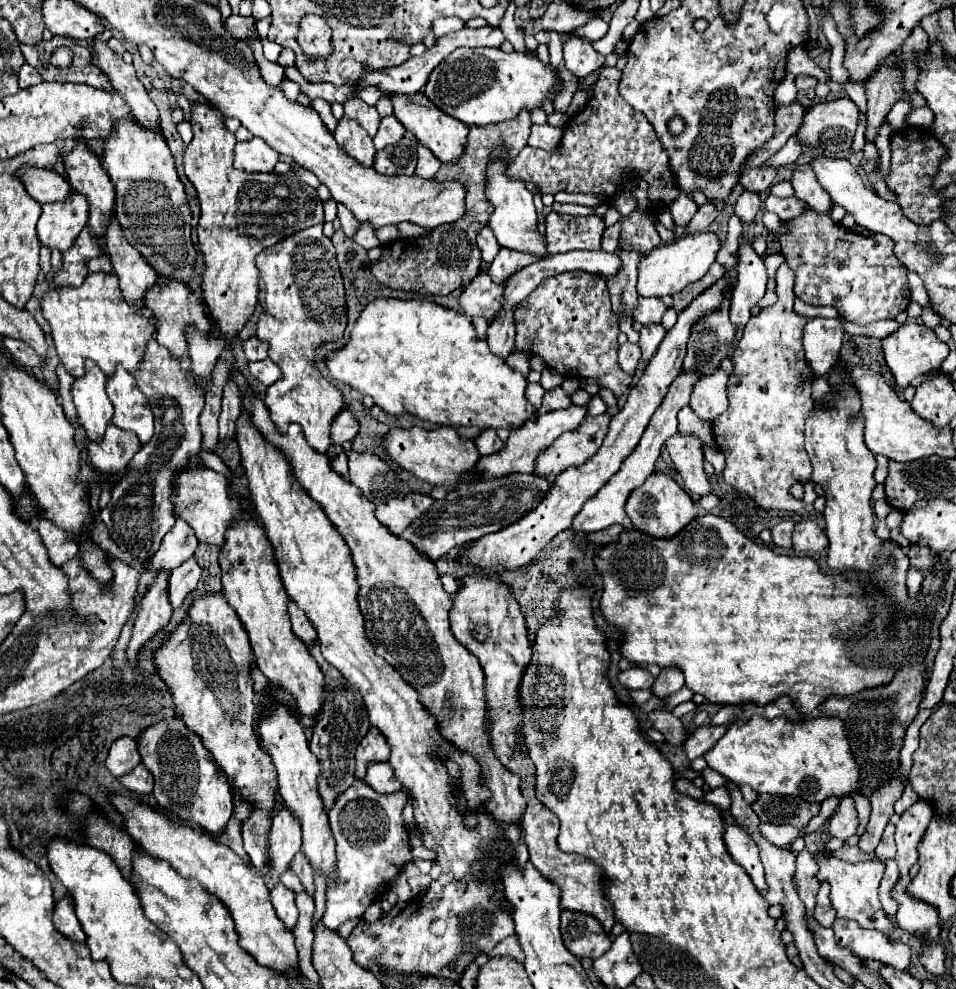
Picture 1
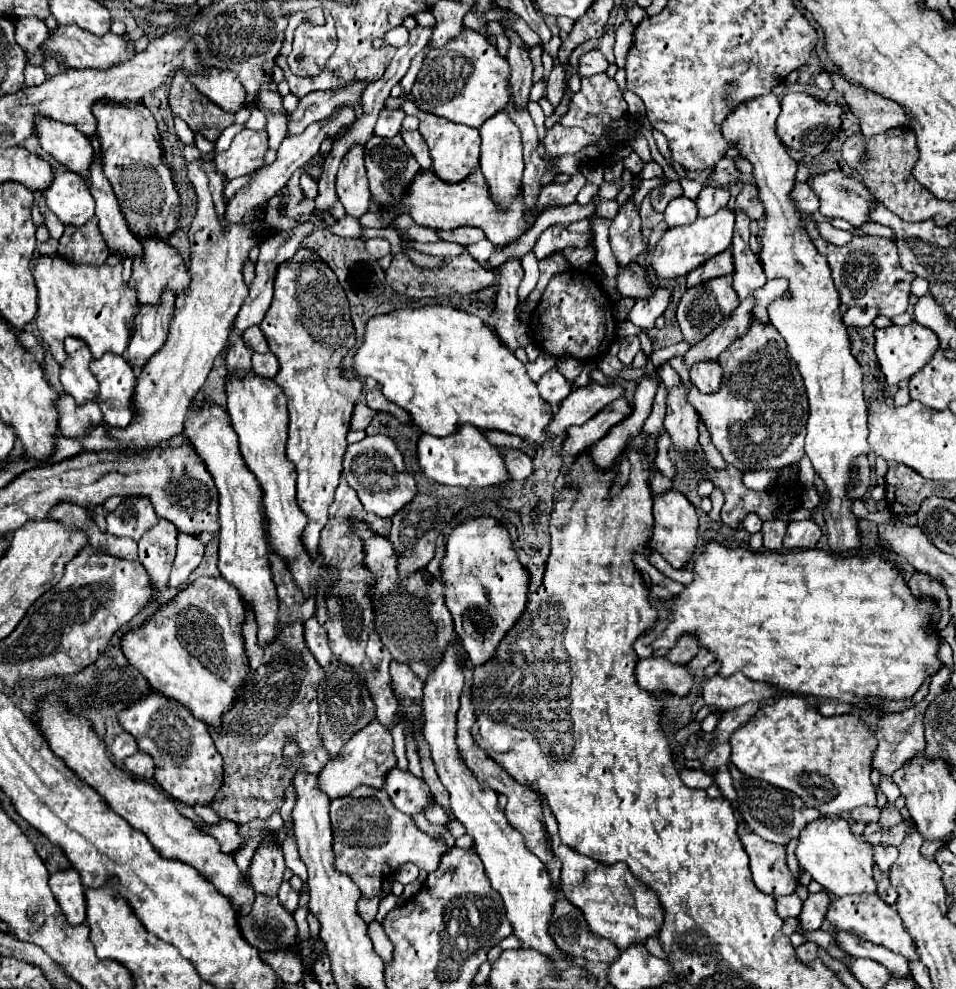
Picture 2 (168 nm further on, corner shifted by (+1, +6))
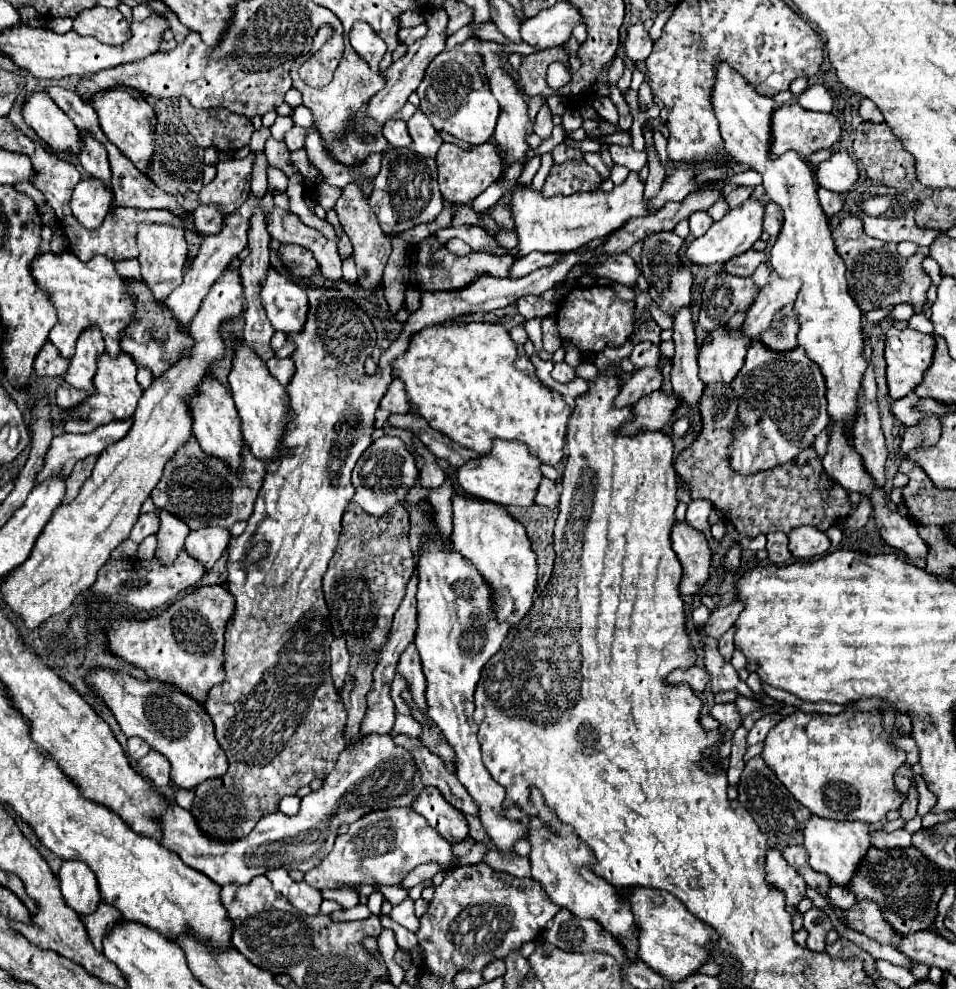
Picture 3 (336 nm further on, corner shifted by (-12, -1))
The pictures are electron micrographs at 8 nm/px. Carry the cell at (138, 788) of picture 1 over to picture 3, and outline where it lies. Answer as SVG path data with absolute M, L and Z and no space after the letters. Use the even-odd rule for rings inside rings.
M151 750L145 758L141 758L139 762L139 770L143 776L147 776L157 788L167 786L169 784L169 762L163 758L163 754L157 754L155 750Z

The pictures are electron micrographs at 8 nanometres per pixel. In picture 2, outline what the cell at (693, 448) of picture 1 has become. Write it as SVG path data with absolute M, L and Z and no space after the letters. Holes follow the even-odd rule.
M684 383L672 387L666 397L664 429L684 453L696 453L698 449L698 419L696 409L688 403L688 387Z

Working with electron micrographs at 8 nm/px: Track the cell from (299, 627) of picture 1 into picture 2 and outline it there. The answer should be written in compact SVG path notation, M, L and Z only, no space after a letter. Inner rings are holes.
M312 617L306 623L306 643L310 647L310 651L314 653L316 661L326 667L332 661L332 651L328 647L328 635L324 635L324 627L320 627L320 623L316 623L316 617Z

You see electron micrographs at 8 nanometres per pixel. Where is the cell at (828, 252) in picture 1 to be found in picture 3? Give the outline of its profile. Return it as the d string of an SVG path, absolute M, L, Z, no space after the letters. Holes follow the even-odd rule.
M843 218L833 230L835 250L847 264L847 282L849 282L849 294L857 302L857 306L867 310L877 308L889 308L897 304L909 304L913 306L915 314L921 314L923 304L927 300L927 290L931 286L931 278L927 276L923 268L923 254L913 254L909 258L899 256L895 244L887 244L875 238L869 238L863 232L861 218Z

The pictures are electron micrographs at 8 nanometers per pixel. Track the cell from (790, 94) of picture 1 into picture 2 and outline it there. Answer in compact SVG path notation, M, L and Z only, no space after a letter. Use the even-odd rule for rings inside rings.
M768 93L756 99L750 99L746 103L742 103L740 107L736 107L724 121L722 121L722 133L724 139L728 143L734 145L736 153L750 161L754 167L754 185L758 189L758 197L764 203L764 215L766 215L766 223L764 223L764 233L762 233L762 249L758 253L760 263L764 267L764 273L770 277L788 277L790 285L788 285L788 297L778 297L776 301L772 301L768 305L768 315L770 315L770 323L778 329L778 333L784 337L788 351L792 355L792 359L798 363L798 369L804 377L804 385L808 391L808 401L810 401L810 417L808 417L808 435L806 435L806 443L804 443L804 451L808 455L808 459L812 461L816 473L824 479L826 487L828 487L828 503L824 507L824 517L826 517L826 525L828 525L828 545L832 551L836 553L844 553L850 549L856 549L860 545L860 537L858 537L858 523L856 517L850 513L850 505L852 501L846 497L846 483L852 477L852 461L860 455L868 455L870 453L870 445L868 445L868 427L866 427L866 401L862 395L862 371L860 371L860 363L854 359L854 355L850 353L850 339L848 339L848 331L846 325L842 321L842 313L840 313L840 297L838 291L834 287L834 281L830 277L830 267L824 255L820 255L814 247L814 243L810 241L804 225L802 225L802 217L800 211L796 209L796 205L792 203L790 191L796 183L796 169L798 163L788 155L786 147L780 143L778 135L776 135L776 117L780 115L780 101L776 95Z

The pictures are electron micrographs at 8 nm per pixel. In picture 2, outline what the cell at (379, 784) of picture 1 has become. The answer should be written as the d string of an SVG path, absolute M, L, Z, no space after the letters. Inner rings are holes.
M392 771L392 775L388 775L384 791L390 795L394 807L406 815L424 813L432 803L428 785L422 779L414 777L410 771Z

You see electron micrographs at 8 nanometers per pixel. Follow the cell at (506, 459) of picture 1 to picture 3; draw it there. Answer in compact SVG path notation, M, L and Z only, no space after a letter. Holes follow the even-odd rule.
M641 368L635 370L635 374L629 378L629 382L625 382L615 398L615 406L623 408L623 406L633 406L639 398L655 392L661 388L663 376L661 370L657 368Z

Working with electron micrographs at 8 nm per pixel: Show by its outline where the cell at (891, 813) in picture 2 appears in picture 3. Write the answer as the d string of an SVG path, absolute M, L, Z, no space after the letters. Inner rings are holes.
M911 786L905 802L899 806L899 814L903 820L913 820L917 816L917 798L919 798L917 790L915 790L915 786Z

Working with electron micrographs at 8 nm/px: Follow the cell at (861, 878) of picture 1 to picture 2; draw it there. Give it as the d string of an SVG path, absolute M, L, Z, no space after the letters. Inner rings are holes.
M818 817L808 823L798 837L796 847L798 863L806 869L814 881L830 889L836 897L854 895L854 893L874 893L874 851L866 843L864 835L850 833L850 825L842 817Z

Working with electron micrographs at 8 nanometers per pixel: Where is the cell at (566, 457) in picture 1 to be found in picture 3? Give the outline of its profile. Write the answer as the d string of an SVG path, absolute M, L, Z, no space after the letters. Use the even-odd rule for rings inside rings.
M661 390L641 398L637 404L633 404L631 420L627 420L619 428L619 434L635 436L639 432L661 430L673 418L673 410L677 408L677 404L679 404L679 400L675 394L665 396Z

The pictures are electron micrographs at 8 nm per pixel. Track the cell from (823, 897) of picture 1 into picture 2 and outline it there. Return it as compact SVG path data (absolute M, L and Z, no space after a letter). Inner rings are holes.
M824 891L808 895L808 899L804 901L804 907L802 907L802 913L798 915L802 931L820 929L824 917L826 917L826 911L828 911L828 903L830 903L830 897Z

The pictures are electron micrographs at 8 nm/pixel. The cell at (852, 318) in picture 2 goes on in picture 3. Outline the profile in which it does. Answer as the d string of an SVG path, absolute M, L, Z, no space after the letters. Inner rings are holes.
M901 304L901 306L895 306L891 312L889 312L889 320L909 320L913 316L913 308L909 304Z

